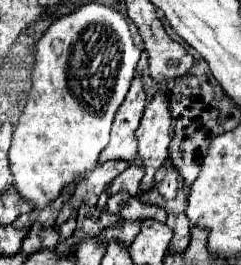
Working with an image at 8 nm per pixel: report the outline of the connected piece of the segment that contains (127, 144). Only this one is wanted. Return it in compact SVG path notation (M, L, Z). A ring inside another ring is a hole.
M136 75L132 81L132 87L128 91L128 99L120 105L120 111L116 113L116 119L112 123L112 133L110 133L110 143L108 147L100 153L100 161L110 161L110 159L124 159L132 161L136 159L136 129L142 119L142 111L146 107L146 93L142 87L142 77Z

